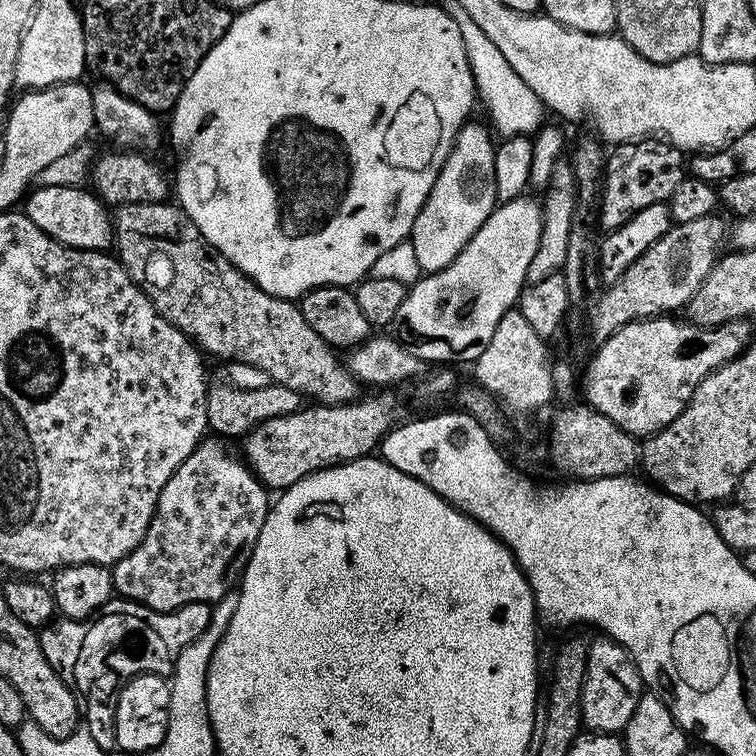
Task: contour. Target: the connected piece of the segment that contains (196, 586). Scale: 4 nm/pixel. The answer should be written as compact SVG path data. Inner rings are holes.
M220 438L201 440L200 447L188 455L174 474L170 474L170 482L166 482L162 494L158 494L156 509L142 542L133 552L126 554L126 558L111 565L112 587L119 595L121 592L126 599L145 604L153 613L162 613L172 612L188 603L211 606L229 591L228 567L240 548L247 549L255 544L268 516L270 492L247 463L224 444L227 443Z

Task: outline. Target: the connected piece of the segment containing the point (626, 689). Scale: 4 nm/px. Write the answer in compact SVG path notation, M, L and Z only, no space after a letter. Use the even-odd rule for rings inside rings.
M611 638L592 640L588 646L588 665L582 689L582 724L593 732L623 733L626 722L630 722L630 714L634 714L634 706L638 706L640 697L645 691L640 670L632 661L628 651Z

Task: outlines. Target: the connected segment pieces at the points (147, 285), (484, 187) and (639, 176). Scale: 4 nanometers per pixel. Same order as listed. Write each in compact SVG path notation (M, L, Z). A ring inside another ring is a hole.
M172 202L121 204L115 212L114 248L119 259L125 265L133 266L140 260L140 248L152 248L152 253L144 260L144 281L142 280L148 299L160 311L162 318L166 318L172 327L180 329L209 357L212 355L221 356L224 360L241 360L242 363L265 372L269 381L290 387L318 404L349 404L361 399L361 382L349 370L347 363L341 357L340 360L336 357L337 349L327 344L318 330L314 330L310 322L306 322L299 307L291 300L264 292L256 287L250 276L239 272L225 256L214 254L212 245L201 236L191 218L184 213L183 207Z
M469 122L464 129L456 135L456 141L452 152L448 155L448 161L442 166L418 218L414 222L410 233L410 239L414 246L414 254L418 254L418 266L421 273L427 274L442 270L472 241L472 235L486 222L486 218L497 207L498 197L496 194L496 179L494 178L494 136L487 127Z
M641 138L627 144L617 144L607 153L598 205L598 224L605 233L622 226L638 210L646 206L671 201L678 186L686 179L685 153L659 138Z

